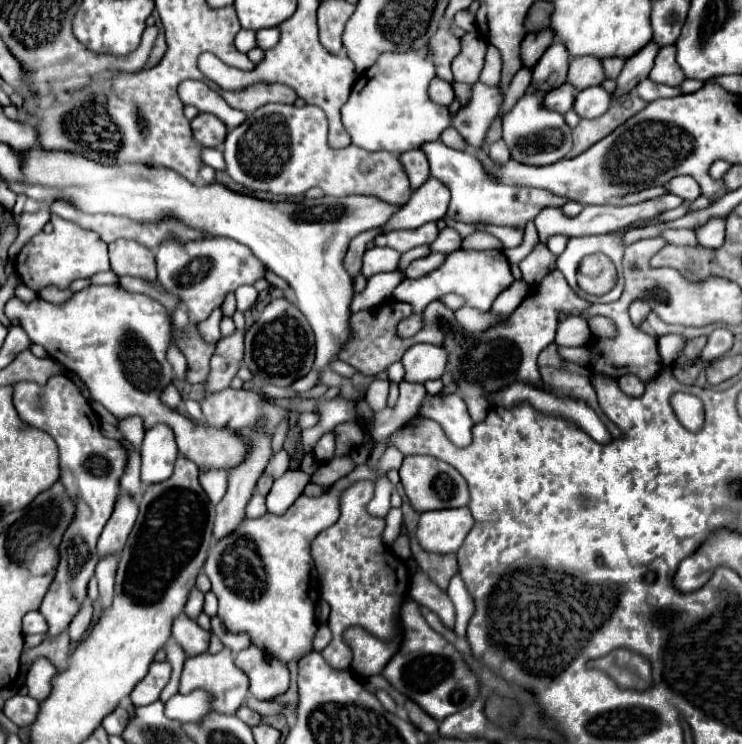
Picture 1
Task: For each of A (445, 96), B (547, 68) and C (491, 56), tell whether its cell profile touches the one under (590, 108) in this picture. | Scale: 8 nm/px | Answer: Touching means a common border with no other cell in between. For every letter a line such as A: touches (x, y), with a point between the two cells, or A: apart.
A: apart
B: apart
C: apart

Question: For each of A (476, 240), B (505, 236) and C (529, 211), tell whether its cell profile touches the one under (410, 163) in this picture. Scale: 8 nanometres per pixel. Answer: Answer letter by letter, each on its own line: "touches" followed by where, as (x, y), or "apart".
A: apart
B: apart
C: touches (427, 160)

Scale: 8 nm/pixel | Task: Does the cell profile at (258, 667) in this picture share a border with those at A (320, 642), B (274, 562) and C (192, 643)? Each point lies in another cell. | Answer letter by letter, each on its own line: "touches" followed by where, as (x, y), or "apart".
A: apart
B: touches (268, 652)
C: apart

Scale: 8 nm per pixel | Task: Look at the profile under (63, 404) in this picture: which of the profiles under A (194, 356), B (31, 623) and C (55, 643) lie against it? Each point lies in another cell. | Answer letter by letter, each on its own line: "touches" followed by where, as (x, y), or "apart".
A: apart
B: touches (44, 619)
C: touches (58, 634)

